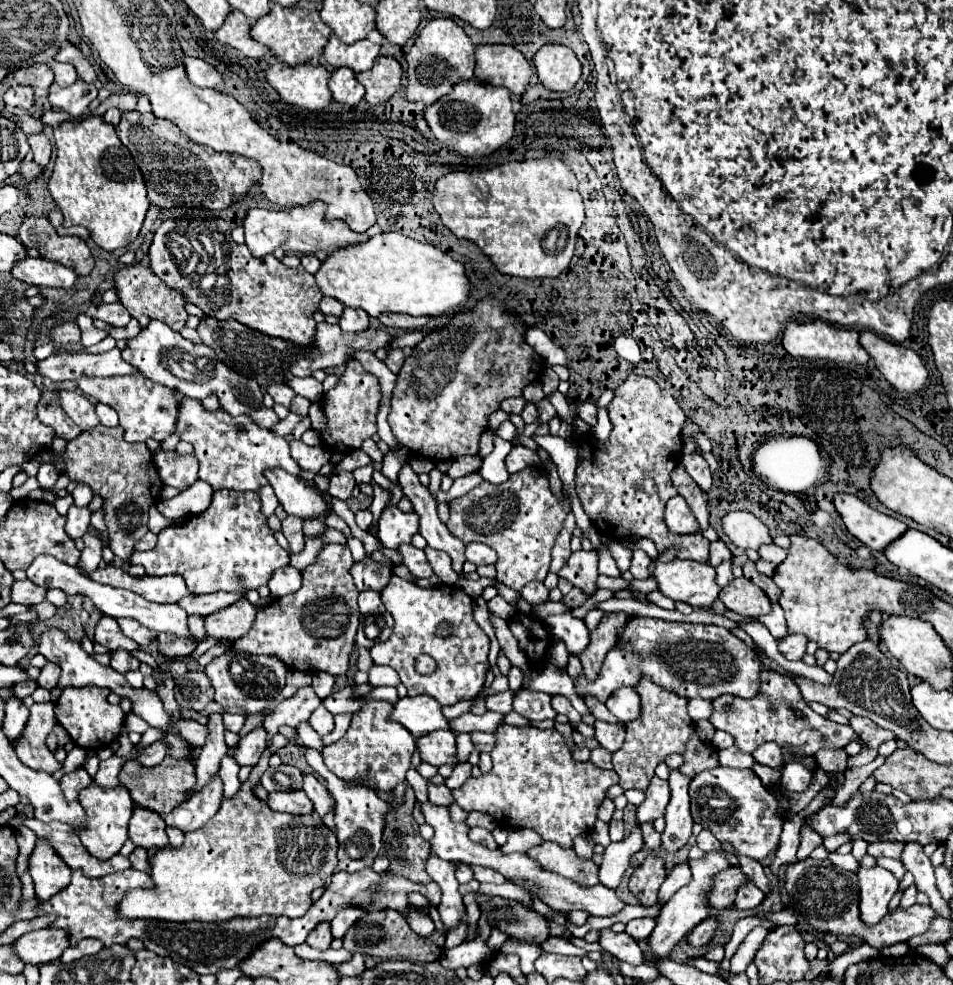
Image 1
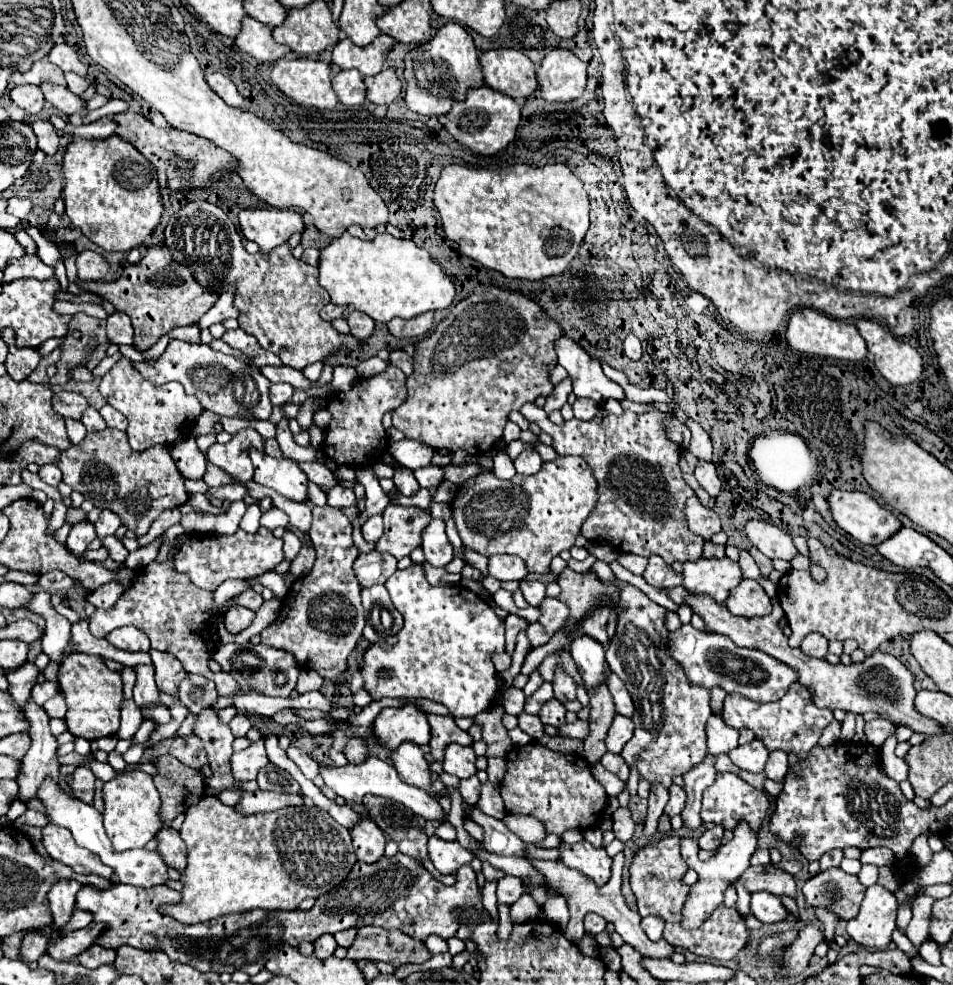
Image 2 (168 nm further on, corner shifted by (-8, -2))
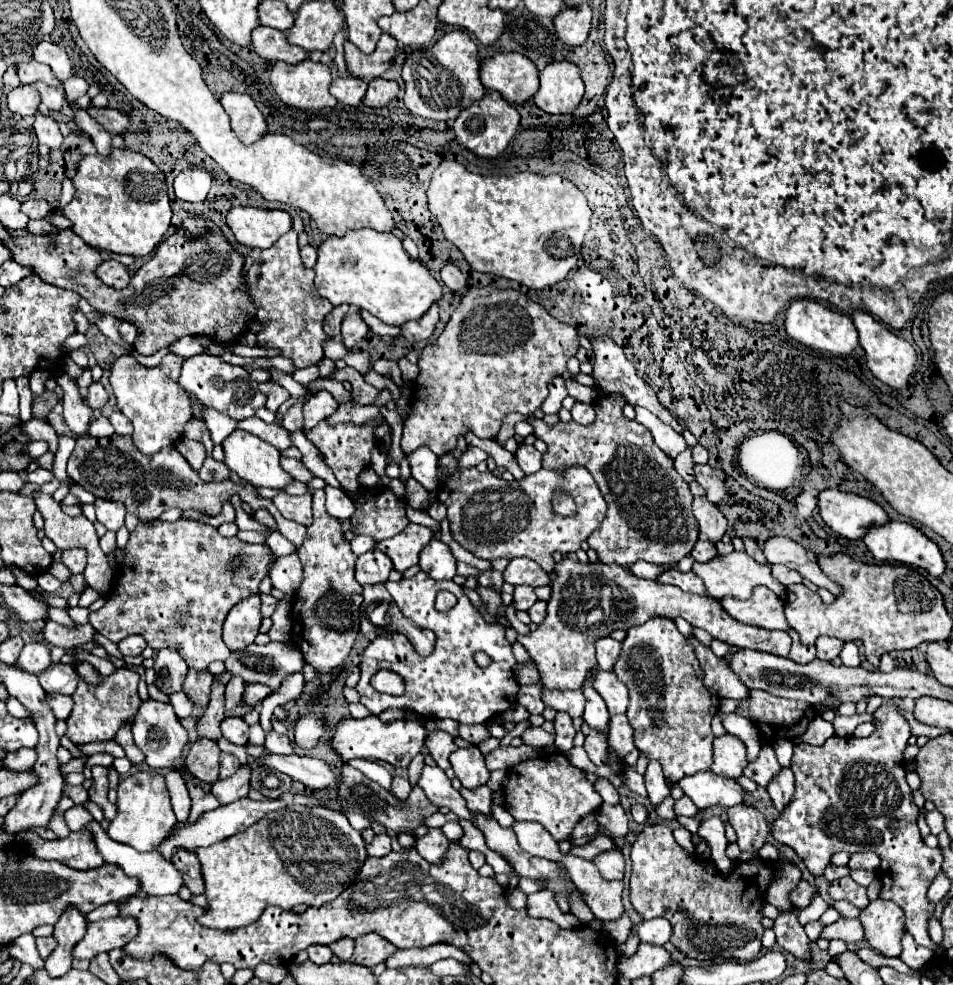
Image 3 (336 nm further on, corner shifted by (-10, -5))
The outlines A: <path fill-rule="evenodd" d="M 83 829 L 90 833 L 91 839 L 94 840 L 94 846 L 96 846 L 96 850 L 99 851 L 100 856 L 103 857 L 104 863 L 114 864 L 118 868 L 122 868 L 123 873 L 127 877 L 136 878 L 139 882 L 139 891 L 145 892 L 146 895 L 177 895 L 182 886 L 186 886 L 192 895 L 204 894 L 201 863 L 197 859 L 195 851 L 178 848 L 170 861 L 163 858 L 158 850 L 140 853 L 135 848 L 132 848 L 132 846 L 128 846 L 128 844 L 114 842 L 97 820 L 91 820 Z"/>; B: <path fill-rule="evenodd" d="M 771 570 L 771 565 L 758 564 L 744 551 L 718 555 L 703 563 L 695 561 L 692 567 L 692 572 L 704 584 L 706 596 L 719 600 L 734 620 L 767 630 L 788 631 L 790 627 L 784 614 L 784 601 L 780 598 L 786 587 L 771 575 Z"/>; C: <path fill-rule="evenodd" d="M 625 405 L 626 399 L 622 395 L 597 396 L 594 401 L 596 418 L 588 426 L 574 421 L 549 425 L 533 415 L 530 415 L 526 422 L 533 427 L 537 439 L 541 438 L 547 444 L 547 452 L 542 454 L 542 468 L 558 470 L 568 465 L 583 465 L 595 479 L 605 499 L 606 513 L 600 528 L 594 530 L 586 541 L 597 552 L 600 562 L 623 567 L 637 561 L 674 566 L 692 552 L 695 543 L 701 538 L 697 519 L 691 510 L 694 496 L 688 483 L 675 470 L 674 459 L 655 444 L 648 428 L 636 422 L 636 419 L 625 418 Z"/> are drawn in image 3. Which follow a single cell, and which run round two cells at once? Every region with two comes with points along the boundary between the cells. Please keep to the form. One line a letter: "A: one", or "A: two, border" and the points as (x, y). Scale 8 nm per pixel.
A: two, border (171, 861), (170, 863), (180, 874), (184, 885)
B: two, border (779, 596), (768, 587), (760, 584), (744, 599), (723, 596), (719, 600)
C: one

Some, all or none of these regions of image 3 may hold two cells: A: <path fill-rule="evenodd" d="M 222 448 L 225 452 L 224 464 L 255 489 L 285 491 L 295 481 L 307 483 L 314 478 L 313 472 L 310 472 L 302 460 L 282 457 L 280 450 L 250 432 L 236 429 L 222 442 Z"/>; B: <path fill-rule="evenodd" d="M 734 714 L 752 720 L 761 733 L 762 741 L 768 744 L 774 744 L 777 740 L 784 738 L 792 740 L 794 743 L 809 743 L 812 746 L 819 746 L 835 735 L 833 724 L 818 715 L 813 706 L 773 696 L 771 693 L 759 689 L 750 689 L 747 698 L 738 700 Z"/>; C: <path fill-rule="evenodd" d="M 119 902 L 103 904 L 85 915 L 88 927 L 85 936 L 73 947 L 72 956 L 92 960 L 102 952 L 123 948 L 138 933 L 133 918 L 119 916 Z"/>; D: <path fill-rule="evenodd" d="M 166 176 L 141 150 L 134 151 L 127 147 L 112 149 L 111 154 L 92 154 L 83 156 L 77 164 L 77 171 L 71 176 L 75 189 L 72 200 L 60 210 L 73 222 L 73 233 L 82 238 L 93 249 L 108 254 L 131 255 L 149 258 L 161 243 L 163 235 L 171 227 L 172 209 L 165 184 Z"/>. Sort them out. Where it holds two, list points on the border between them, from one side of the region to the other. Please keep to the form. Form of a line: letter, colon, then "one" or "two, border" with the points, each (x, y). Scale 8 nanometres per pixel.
A: two, border (281, 456), (280, 464), (296, 480)
B: two, border (818, 715), (808, 724), (804, 732), (793, 740)
C: two, border (118, 915), (92, 921), (88, 924)
D: one

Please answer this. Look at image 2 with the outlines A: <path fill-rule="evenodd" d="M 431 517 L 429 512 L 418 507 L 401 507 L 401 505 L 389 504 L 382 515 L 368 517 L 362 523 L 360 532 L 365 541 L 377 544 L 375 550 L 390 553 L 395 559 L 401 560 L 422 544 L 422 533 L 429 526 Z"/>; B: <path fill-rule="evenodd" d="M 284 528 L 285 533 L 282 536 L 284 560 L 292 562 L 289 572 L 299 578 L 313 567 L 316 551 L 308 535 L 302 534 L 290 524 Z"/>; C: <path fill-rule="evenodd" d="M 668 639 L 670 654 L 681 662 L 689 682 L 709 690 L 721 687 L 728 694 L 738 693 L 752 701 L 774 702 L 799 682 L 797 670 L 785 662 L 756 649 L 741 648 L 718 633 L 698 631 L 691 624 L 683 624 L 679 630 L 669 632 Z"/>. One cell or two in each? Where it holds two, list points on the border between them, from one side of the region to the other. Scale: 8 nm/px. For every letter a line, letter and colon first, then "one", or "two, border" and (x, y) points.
A: two, border (382, 515), (383, 531), (376, 543)
B: two, border (285, 530), (291, 532), (300, 541), (300, 548), (292, 562)
C: one

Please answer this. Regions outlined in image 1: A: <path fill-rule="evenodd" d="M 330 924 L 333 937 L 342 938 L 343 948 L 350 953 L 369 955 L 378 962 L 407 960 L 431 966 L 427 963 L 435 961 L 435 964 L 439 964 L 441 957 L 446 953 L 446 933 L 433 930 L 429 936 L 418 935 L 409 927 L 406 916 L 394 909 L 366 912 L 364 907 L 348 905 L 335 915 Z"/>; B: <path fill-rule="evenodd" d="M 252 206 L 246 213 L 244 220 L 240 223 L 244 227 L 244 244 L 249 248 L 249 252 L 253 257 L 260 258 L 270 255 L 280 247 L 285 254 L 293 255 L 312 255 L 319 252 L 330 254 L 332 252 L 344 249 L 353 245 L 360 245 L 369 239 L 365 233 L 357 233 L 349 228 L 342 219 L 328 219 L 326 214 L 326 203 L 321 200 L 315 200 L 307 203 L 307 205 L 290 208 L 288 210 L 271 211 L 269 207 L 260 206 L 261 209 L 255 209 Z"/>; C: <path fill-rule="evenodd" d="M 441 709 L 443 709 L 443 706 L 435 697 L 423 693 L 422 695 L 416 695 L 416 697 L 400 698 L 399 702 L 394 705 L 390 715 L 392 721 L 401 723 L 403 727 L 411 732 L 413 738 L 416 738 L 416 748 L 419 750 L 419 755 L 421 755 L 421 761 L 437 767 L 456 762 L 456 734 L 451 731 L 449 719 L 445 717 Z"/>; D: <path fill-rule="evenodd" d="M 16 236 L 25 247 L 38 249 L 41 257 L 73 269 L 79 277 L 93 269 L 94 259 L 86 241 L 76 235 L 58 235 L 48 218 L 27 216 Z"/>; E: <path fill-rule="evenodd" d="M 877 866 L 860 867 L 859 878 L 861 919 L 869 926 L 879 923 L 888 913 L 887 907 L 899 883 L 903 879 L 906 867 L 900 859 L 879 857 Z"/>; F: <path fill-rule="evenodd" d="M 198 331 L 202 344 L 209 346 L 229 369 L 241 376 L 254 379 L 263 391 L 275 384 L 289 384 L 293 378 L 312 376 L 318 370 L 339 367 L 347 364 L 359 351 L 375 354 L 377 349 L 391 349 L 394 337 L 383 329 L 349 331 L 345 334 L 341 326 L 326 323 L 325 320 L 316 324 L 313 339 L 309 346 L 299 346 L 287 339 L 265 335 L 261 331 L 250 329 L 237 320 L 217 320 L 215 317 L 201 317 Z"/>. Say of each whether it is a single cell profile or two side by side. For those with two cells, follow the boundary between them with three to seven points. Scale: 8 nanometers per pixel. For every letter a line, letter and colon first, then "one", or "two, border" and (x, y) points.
A: two, border (366, 914), (358, 918), (345, 931), (342, 938)
B: one
C: two, border (450, 730), (433, 730), (416, 738)
D: one
E: two, border (877, 866), (886, 868), (900, 881)
F: one

